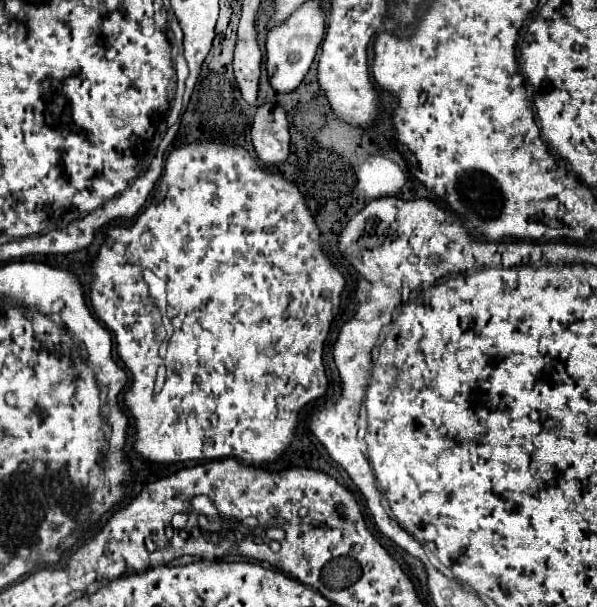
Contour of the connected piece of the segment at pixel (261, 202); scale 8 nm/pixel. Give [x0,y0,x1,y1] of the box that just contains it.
[91,140,345,466]

